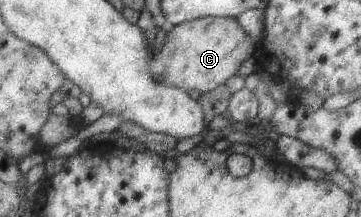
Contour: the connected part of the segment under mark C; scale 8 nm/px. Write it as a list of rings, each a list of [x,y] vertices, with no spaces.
[[[200,17],[175,24],[165,34],[164,44],[157,54],[162,65],[161,81],[184,91],[206,93],[238,74],[242,62],[252,55],[256,44],[244,32],[234,17]]]

